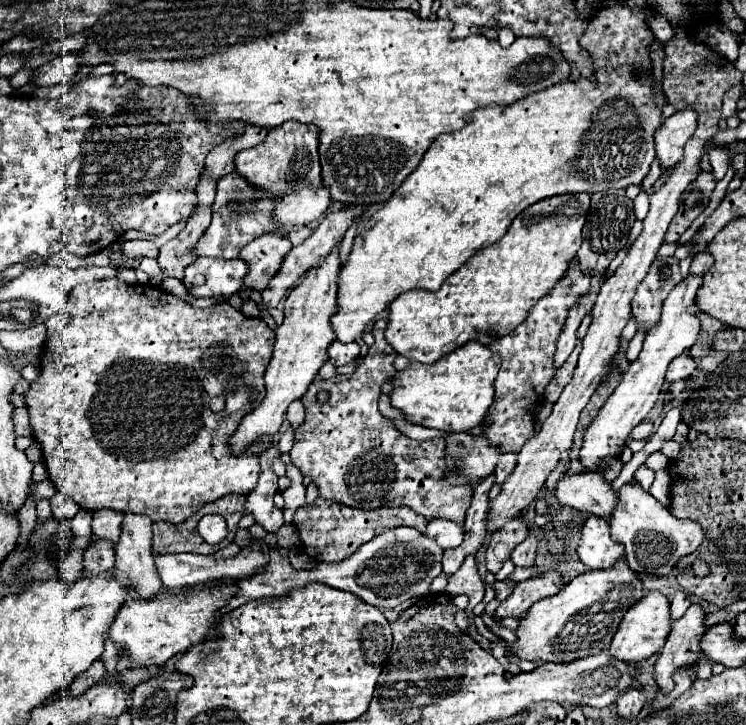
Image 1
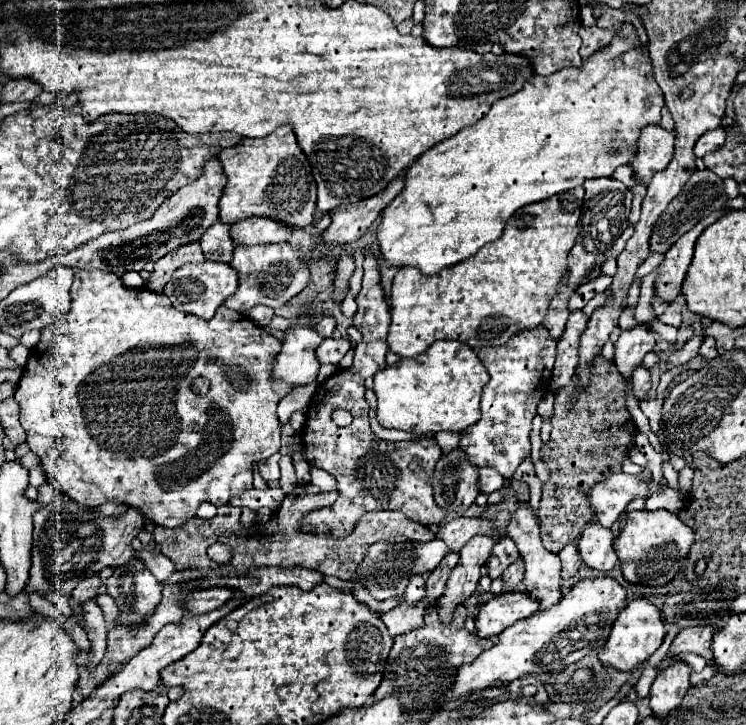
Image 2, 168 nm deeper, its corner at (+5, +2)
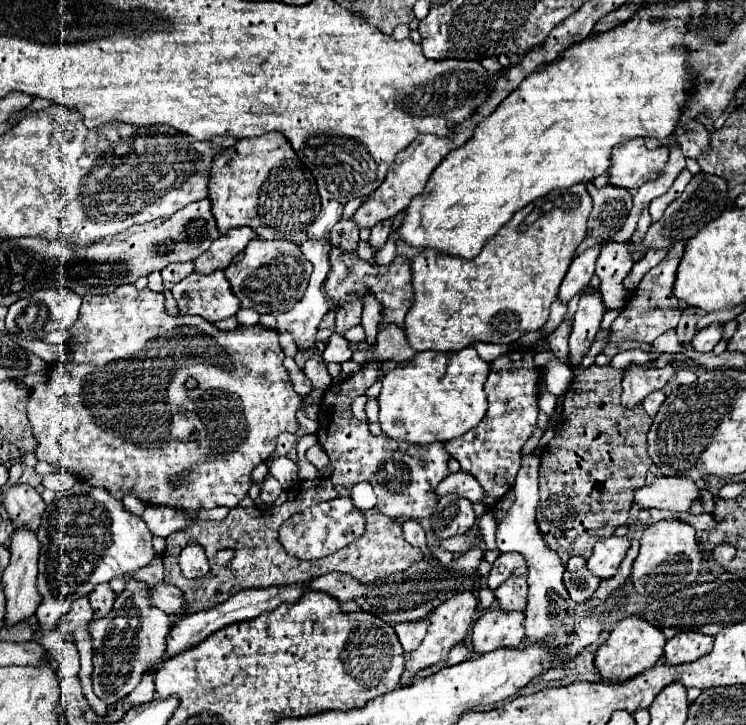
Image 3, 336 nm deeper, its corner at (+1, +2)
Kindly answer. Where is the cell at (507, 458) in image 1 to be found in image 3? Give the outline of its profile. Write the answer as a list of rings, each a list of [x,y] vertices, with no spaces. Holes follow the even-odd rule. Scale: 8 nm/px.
[[[466,471],[450,473],[446,479],[442,479],[442,483],[438,485],[438,497],[446,495],[446,493],[458,493],[458,495],[470,499],[472,503],[482,501],[486,495],[486,491],[478,483],[478,479],[474,479],[474,475],[470,475]]]

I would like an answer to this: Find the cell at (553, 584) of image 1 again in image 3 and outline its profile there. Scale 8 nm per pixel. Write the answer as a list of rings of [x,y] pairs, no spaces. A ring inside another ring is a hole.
[[[490,609],[472,627],[472,645],[478,653],[488,653],[498,647],[518,647],[524,633],[524,611]]]

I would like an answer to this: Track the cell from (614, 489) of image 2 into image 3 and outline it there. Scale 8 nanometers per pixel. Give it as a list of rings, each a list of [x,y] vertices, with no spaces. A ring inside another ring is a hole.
[[[658,475],[650,485],[634,489],[634,503],[640,507],[688,511],[694,499],[698,499],[698,487],[686,475]]]

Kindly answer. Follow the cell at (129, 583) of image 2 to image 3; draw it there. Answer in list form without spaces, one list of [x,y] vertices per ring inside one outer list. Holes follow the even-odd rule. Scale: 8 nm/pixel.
[[[128,577],[124,591],[116,597],[110,615],[90,625],[94,643],[94,693],[112,705],[128,695],[142,679],[142,675],[156,667],[164,653],[164,637],[168,635],[168,615],[152,605],[152,591],[144,581]]]

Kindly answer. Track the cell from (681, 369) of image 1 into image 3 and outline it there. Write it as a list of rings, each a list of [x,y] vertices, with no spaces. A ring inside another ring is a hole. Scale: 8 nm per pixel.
[[[714,323],[714,325],[708,325],[704,329],[700,329],[694,339],[692,339],[692,349],[698,351],[698,353],[708,353],[712,351],[712,347],[722,339],[722,325],[720,323]]]

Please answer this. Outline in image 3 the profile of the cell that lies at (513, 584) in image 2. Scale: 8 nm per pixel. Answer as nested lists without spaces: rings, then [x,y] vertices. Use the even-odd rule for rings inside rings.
[[[510,575],[496,591],[496,599],[500,603],[500,609],[514,611],[514,609],[526,609],[526,593],[528,583],[524,575]]]

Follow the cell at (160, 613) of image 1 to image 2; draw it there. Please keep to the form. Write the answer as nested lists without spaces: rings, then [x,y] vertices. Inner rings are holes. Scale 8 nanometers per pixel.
[[[104,593],[104,595],[96,595],[96,603],[98,603],[98,607],[102,609],[104,619],[106,619],[108,625],[112,625],[112,623],[118,621],[118,607],[116,607],[114,599],[110,599],[108,593]]]

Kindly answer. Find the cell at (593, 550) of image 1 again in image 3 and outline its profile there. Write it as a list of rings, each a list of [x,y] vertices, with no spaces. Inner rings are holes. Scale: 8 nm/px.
[[[604,537],[604,539],[598,539],[598,543],[594,545],[592,549],[592,555],[586,563],[588,571],[600,579],[608,579],[616,573],[620,561],[624,559],[626,551],[630,547],[630,541],[628,537]]]

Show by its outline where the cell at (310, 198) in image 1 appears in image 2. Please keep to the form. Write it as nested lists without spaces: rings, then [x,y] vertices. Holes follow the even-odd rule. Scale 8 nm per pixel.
[[[242,219],[230,227],[230,239],[234,245],[258,245],[258,243],[282,243],[288,241],[292,229],[272,219]]]

